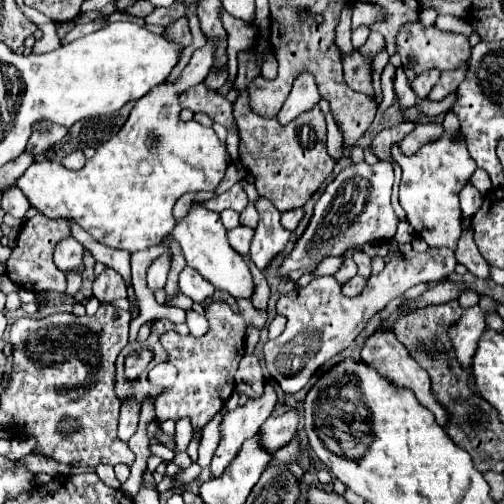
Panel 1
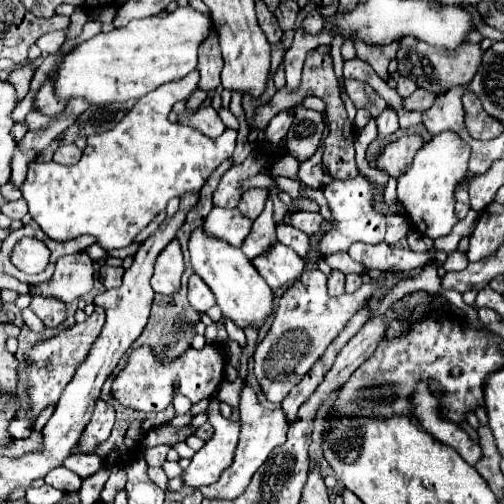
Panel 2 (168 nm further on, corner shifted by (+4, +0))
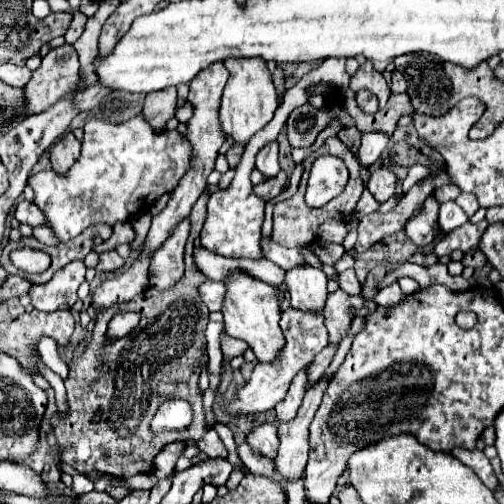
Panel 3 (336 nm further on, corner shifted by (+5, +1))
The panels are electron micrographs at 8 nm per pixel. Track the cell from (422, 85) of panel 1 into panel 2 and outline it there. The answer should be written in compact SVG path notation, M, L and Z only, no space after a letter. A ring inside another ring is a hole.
M400 77L400 79L398 79L396 91L398 91L398 95L400 95L400 97L408 97L408 95L412 95L416 89L418 89L418 87L416 87L416 83L412 83L408 77Z

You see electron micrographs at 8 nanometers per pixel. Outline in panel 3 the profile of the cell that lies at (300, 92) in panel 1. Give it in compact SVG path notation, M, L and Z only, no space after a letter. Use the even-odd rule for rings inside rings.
M273 140L273 142L269 142L267 146L263 146L261 150L259 150L259 154L257 154L257 162L255 162L255 166L265 174L265 176L277 176L279 174L279 170L281 170L281 166L279 166L279 162L277 162L277 152L279 152L279 146L277 146L277 140Z

